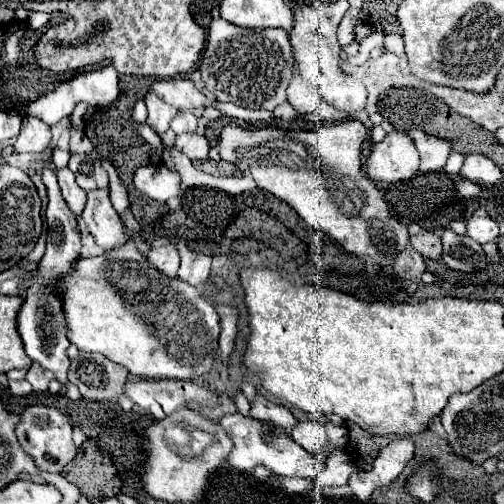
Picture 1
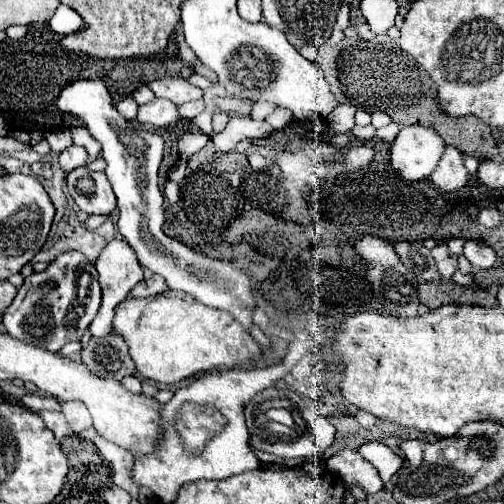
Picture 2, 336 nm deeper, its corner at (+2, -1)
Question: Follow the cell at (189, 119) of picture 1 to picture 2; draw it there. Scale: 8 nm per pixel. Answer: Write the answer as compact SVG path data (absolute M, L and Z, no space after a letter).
M198 100L198 102L186 102L186 104L180 106L180 114L182 114L184 118L194 118L194 116L198 116L202 110L204 110L204 102L202 102L202 100Z

